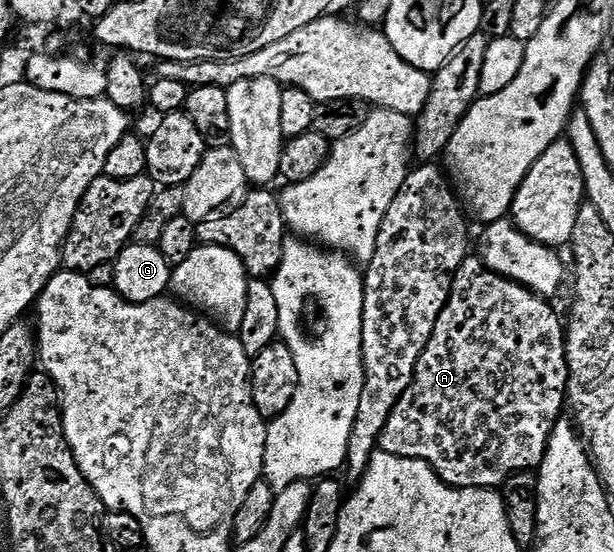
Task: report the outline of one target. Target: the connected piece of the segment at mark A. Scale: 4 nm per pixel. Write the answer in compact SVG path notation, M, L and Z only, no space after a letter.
M471 257L458 274L458 280L452 289L452 297L448 301L448 309L444 309L408 389L404 389L404 397L400 397L400 405L396 405L392 421L388 421L386 447L391 451L399 451L402 455L409 455L412 459L422 459L425 463L431 463L444 478L452 483L462 483L465 487L502 489L521 475L541 475L544 461L554 448L554 442L560 438L561 431L558 430L564 427L564 420L568 415L566 409L566 372L570 370L566 336L568 323L563 316L561 319L554 311L557 310L553 306L531 299L515 287L509 287L495 275L489 275L485 265L477 257Z

